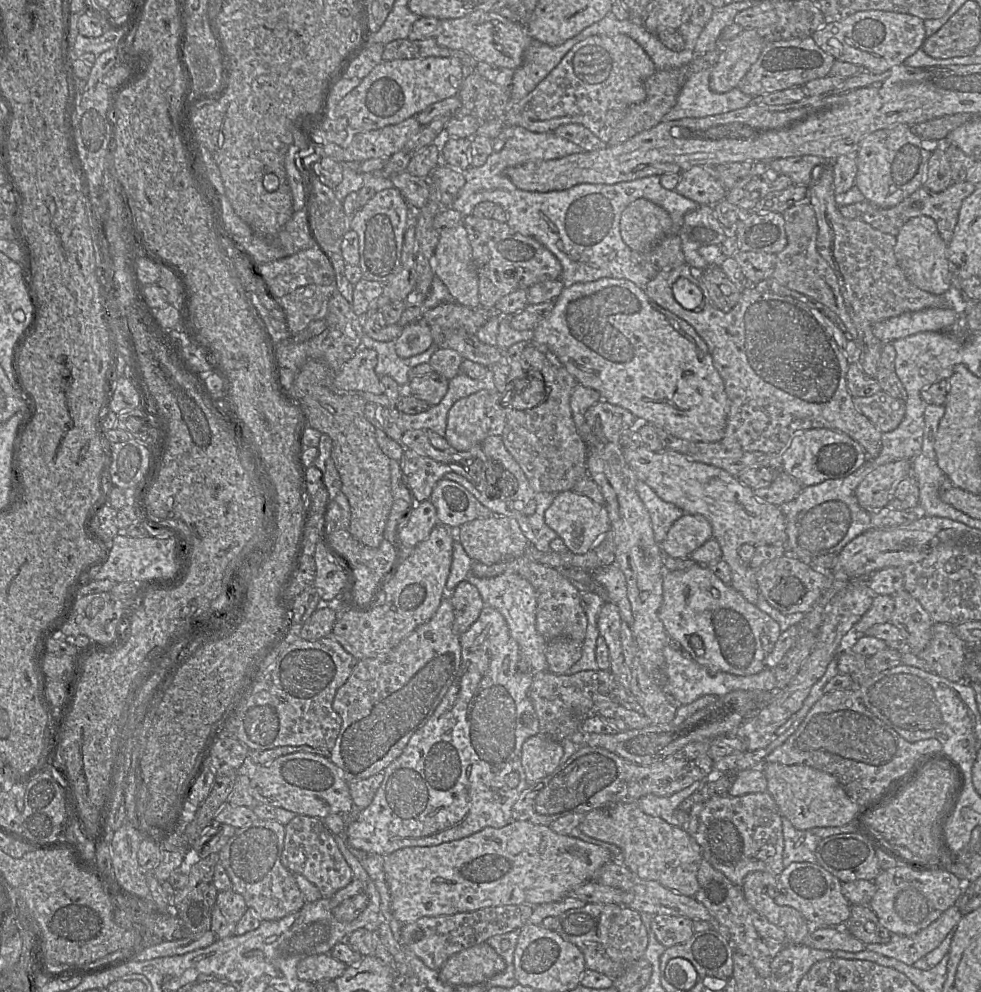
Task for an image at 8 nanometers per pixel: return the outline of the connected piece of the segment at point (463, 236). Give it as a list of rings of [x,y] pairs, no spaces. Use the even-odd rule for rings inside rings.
[[[463,224],[440,233],[433,256],[433,271],[445,284],[456,302],[468,307],[480,306],[479,276],[473,261],[472,247]]]

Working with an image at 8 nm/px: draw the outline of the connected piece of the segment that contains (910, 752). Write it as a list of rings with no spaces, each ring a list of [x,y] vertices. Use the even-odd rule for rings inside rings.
[[[855,687],[824,694],[810,709],[802,724],[765,762],[807,765],[835,776],[849,797],[862,805],[878,796],[895,777],[905,773],[922,754],[942,750],[934,739],[908,742],[893,727],[871,713]]]

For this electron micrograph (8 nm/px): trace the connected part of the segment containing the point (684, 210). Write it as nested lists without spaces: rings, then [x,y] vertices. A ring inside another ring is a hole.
[[[520,126],[506,128],[506,131],[507,139],[502,150],[493,152],[484,165],[470,166],[462,171],[466,182],[451,208],[466,217],[481,202],[490,201],[502,206],[507,212],[506,223],[510,228],[533,237],[558,258],[562,265],[560,279],[566,285],[616,278],[630,280],[645,291],[652,277],[632,261],[632,250],[621,237],[620,219],[623,210],[634,200],[645,198],[669,213],[674,233],[677,233],[683,225],[684,216],[698,208],[699,204],[675,190],[664,188],[657,175],[611,185],[583,183],[566,190],[549,192],[519,189],[505,174],[506,169],[531,160],[558,159],[584,150],[552,132],[536,133]]]

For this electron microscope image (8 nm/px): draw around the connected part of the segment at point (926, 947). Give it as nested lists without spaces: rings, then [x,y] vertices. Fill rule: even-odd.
[[[958,905],[951,906],[925,929],[908,936],[892,934],[888,943],[865,944],[866,950],[913,965],[936,949],[962,917]]]

